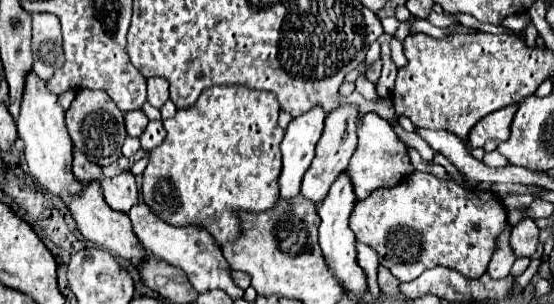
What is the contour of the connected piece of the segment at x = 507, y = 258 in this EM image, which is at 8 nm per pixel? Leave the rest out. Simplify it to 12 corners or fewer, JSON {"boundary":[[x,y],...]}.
{"boundary":[[511,225],[497,237],[497,249],[489,261],[489,275],[509,275],[515,253],[511,249]]}

